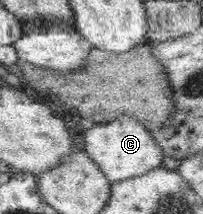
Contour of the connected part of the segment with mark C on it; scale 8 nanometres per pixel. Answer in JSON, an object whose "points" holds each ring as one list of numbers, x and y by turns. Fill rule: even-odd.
{"points":[[128,117,121,119,106,120,105,124,94,125,93,128,84,132,85,152,101,167,105,177,109,181,119,182,128,178,137,178,151,173,152,170,160,169,165,162,165,151,152,136,152,130,147,129,141,122,134,121]]}

